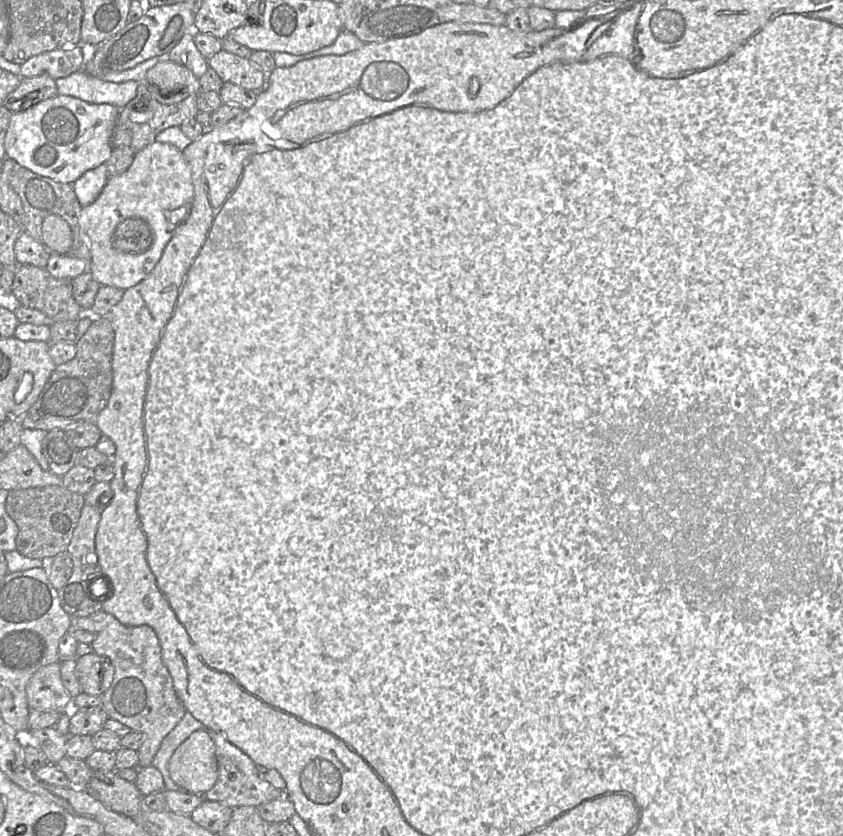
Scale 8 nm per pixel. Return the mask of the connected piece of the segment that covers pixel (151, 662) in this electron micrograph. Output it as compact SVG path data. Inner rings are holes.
M103 610L86 617L71 617L72 629L81 628L92 632L95 635L91 643L94 652L108 658L114 667L113 681L109 689L100 696L102 708L109 718L128 726L132 731L144 734L144 742L137 750L138 767L144 768L151 765L163 739L175 728L186 712L175 692L172 677L163 663L162 649L156 632L147 625L126 626Z

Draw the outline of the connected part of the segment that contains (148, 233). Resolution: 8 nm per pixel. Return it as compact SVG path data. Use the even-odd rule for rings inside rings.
M140 217L121 221L112 236L113 247L122 253L142 253L148 250L154 241L154 231Z

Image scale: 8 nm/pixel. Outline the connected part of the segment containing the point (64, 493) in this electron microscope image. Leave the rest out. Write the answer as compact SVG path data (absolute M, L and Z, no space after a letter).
M62 486L33 487L27 489L11 490L6 498L6 511L16 522L18 534L16 537L16 550L25 557L49 561L60 553L67 552L78 524L85 497Z

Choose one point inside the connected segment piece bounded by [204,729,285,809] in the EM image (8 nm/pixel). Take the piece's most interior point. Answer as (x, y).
(239, 783)

